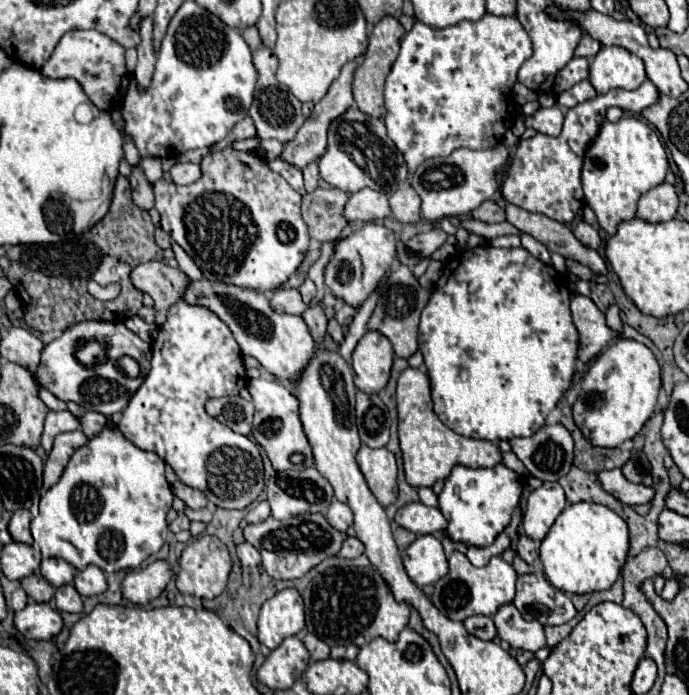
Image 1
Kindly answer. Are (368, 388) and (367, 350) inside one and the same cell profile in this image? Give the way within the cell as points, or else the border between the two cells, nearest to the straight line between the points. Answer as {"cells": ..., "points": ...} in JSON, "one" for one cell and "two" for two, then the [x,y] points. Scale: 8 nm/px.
{"cells":"one","points":[[374,369]]}

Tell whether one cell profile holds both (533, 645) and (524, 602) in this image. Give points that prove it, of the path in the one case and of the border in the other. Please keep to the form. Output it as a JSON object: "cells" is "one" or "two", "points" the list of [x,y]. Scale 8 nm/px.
{"cells":"two","points":[[512,603],[515,605],[515,608],[519,610],[521,616],[524,617],[525,620],[537,620],[537,622],[540,622],[544,627]]}

